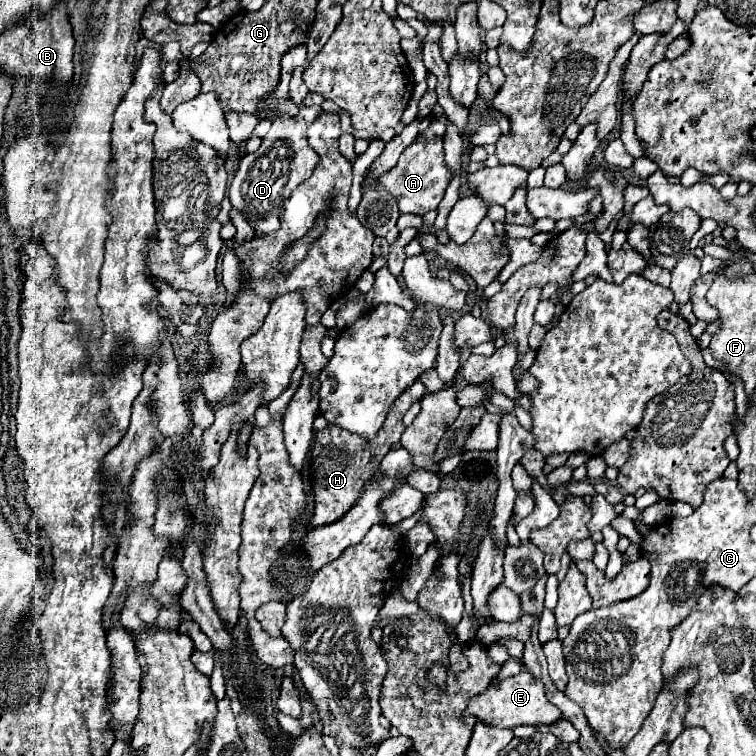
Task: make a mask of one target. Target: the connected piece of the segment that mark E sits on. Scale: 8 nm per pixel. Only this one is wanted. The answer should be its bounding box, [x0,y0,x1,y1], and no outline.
[465,671,561,727]

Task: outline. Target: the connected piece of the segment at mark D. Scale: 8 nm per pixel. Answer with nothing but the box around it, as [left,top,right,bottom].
[229,105,323,235]

